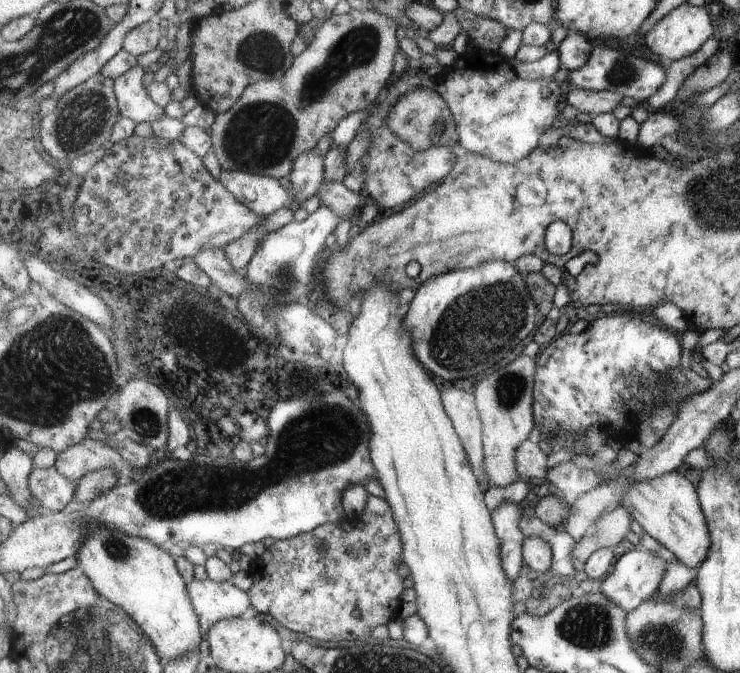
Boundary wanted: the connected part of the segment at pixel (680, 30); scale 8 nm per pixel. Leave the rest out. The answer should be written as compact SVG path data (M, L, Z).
M684 2L654 26L647 36L644 36L644 42L651 52L668 63L695 54L713 34L715 34L715 26L711 22L709 12L703 6L696 7Z

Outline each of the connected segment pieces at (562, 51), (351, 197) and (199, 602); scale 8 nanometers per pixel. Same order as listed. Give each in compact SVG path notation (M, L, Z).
M570 30L557 49L564 71L583 68L589 62L593 49L593 44L587 36L577 30Z
M323 180L317 197L323 205L333 208L335 214L352 221L356 220L368 200L363 191L353 192L343 182L329 182L329 180Z
M195 579L195 582L187 584L187 588L205 634L216 622L237 618L252 606L250 594L233 583Z

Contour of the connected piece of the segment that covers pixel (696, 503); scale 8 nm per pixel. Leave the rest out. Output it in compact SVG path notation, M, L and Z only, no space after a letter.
M682 470L663 474L655 480L635 480L621 498L621 505L629 508L636 522L687 567L699 570L710 557L711 526L695 484L683 476Z

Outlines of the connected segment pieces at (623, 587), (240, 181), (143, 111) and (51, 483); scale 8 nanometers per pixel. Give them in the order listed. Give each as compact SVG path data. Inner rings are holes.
M635 548L633 551L625 553L615 563L614 569L611 574L596 587L615 603L615 606L631 612L635 608L639 608L645 600L651 600L659 588L661 582L667 574L667 562L669 558L661 558L654 551L639 550Z
M221 169L219 179L239 202L246 203L259 216L267 217L277 210L300 207L299 202L293 200L293 196L277 178Z
M140 65L125 71L114 79L115 94L123 117L139 122L155 122L159 116L167 116L164 108L153 102L143 84L145 70Z
M55 467L34 468L30 474L30 492L41 503L43 510L61 511L75 496L78 482L67 480Z

